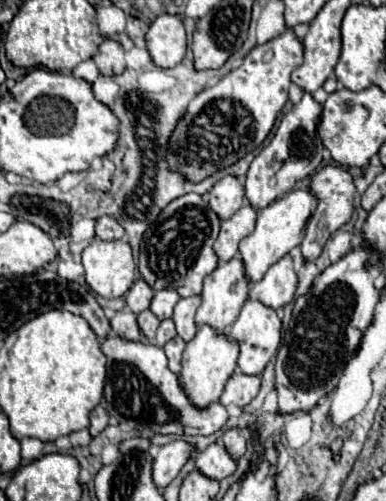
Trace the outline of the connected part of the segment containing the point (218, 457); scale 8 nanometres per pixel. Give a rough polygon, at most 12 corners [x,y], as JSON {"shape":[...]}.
{"shape":[[221,443],[197,455],[199,473],[209,479],[233,475],[237,467]]}

